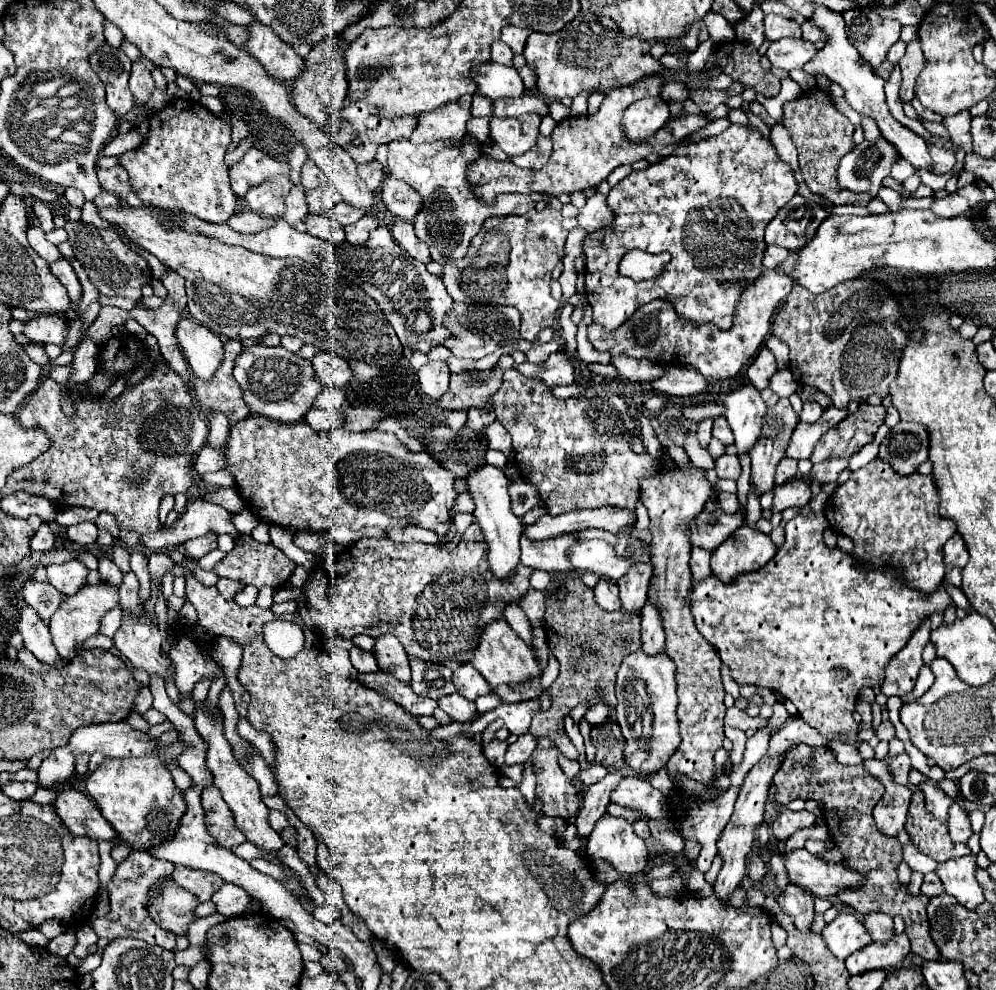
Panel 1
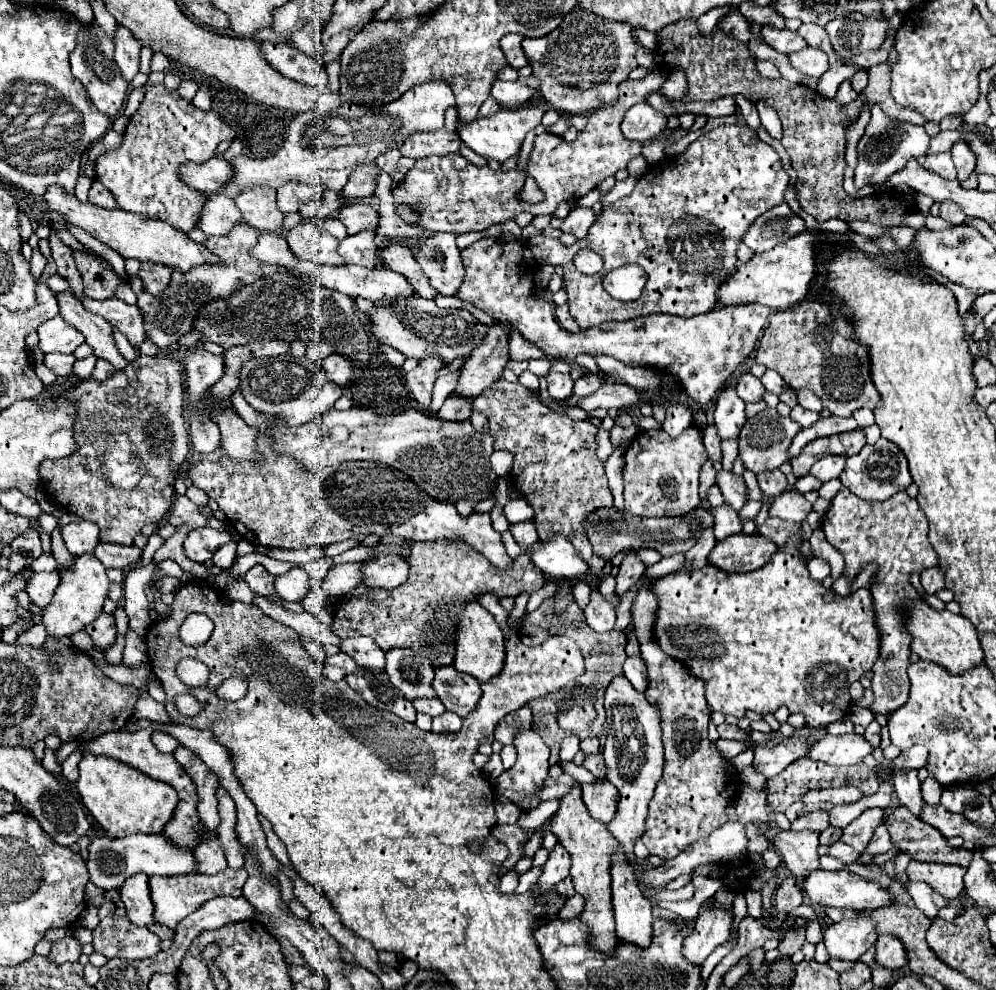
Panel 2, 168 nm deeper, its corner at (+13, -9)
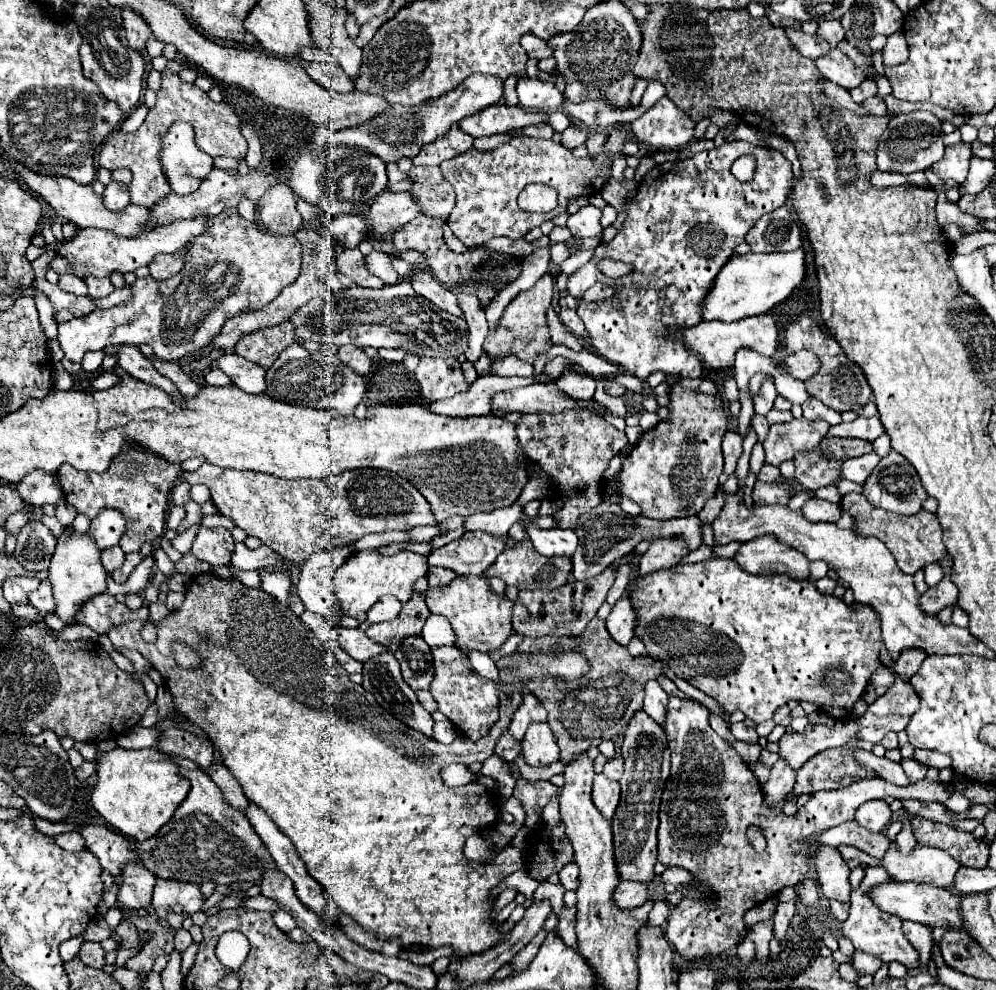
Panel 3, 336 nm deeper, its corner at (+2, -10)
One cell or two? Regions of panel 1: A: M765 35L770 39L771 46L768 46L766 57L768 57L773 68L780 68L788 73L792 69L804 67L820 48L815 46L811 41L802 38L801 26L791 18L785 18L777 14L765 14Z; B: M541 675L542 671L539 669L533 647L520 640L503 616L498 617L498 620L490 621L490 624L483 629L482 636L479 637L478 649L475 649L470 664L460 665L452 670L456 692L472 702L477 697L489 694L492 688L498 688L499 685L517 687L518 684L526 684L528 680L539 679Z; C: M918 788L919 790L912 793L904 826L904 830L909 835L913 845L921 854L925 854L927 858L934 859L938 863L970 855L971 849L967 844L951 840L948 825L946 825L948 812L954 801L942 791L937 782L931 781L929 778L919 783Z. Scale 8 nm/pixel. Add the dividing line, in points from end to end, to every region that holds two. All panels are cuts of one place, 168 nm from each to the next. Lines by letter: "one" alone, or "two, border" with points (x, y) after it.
A: two, border (801, 38), (784, 37), (775, 39), (772, 42)
B: two, border (469, 664), (481, 675), (492, 687)
C: two, border (919, 790), (922, 792), (925, 808), (937, 819), (945, 822)

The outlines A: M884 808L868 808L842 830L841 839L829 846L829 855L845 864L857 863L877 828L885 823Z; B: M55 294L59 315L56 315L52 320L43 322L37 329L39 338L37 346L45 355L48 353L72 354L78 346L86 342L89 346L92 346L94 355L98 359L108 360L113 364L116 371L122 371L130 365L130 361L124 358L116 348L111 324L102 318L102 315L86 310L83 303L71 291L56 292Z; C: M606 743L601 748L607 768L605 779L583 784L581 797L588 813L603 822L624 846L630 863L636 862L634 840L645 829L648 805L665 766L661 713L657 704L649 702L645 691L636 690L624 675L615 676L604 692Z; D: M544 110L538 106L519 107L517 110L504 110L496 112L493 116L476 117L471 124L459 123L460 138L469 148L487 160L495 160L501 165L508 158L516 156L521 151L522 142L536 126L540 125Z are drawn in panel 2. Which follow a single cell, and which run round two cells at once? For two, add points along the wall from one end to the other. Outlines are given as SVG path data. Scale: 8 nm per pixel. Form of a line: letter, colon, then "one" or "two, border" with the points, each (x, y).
A: two, border (841, 838), (851, 847), (861, 853)
B: two, border (59, 314), (82, 334), (85, 341)
C: two, border (604, 779), (609, 781), (619, 793), (617, 811), (607, 824)
D: one

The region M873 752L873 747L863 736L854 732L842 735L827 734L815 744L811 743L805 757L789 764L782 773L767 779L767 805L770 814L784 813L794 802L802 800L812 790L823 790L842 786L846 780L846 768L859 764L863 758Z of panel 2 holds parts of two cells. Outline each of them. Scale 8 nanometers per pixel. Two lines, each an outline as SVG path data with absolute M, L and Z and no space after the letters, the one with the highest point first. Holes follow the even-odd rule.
M854 732L842 735L828 733L815 744L809 745L805 757L832 766L853 766L872 752L870 743Z
M799 758L789 764L782 773L767 779L767 805L770 814L784 813L794 802L802 800L812 790L842 786L846 780L846 768Z

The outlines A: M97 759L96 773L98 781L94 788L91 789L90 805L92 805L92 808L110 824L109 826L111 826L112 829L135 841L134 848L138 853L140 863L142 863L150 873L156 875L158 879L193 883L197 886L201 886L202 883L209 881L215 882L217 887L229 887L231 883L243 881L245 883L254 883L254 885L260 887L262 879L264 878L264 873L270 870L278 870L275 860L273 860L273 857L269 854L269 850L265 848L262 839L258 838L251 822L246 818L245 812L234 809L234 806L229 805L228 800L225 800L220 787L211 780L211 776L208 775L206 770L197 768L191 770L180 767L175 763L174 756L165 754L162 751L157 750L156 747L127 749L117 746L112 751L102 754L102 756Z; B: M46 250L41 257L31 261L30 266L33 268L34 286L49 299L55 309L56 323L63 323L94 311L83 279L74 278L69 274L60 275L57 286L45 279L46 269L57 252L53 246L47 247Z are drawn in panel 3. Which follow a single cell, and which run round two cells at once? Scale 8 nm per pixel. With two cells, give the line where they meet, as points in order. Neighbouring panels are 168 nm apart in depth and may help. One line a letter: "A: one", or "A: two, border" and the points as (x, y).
A: two, border (180, 767), (179, 772), (189, 781), (186, 796), (153, 836), (135, 842)
B: two, border (57, 286), (72, 294), (87, 296)

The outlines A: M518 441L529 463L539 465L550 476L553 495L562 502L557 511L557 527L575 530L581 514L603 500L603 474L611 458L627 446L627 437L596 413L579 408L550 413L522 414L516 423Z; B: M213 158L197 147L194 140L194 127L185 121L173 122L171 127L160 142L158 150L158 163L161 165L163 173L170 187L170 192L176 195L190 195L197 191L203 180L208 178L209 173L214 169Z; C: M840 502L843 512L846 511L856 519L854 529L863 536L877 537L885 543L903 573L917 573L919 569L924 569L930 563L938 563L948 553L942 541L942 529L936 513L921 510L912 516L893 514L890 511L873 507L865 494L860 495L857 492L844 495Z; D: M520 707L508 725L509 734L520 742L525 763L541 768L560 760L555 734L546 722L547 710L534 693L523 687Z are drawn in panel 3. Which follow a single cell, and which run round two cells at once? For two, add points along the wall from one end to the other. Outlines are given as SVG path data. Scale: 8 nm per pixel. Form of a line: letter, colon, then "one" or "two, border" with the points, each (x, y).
A: one
B: one
C: one
D: two, border (545, 722), (533, 722), (526, 729), (520, 742)

